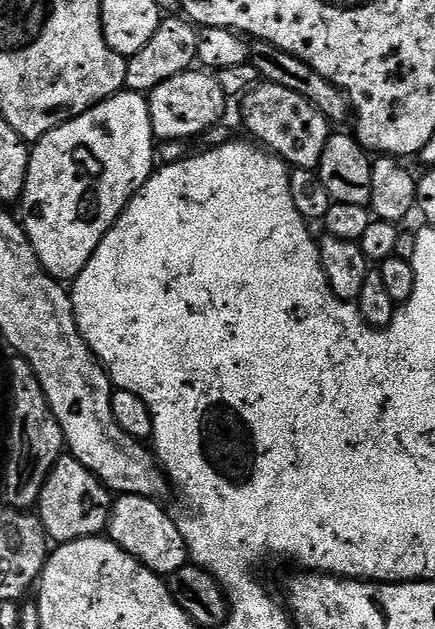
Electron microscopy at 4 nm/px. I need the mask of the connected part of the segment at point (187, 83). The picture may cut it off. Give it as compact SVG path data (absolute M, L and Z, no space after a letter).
M204 69L183 71L178 77L170 77L170 81L162 81L162 85L147 96L147 101L152 133L160 141L189 141L195 135L196 138L203 136L225 118L226 96L222 93L222 85L218 85L215 74Z

